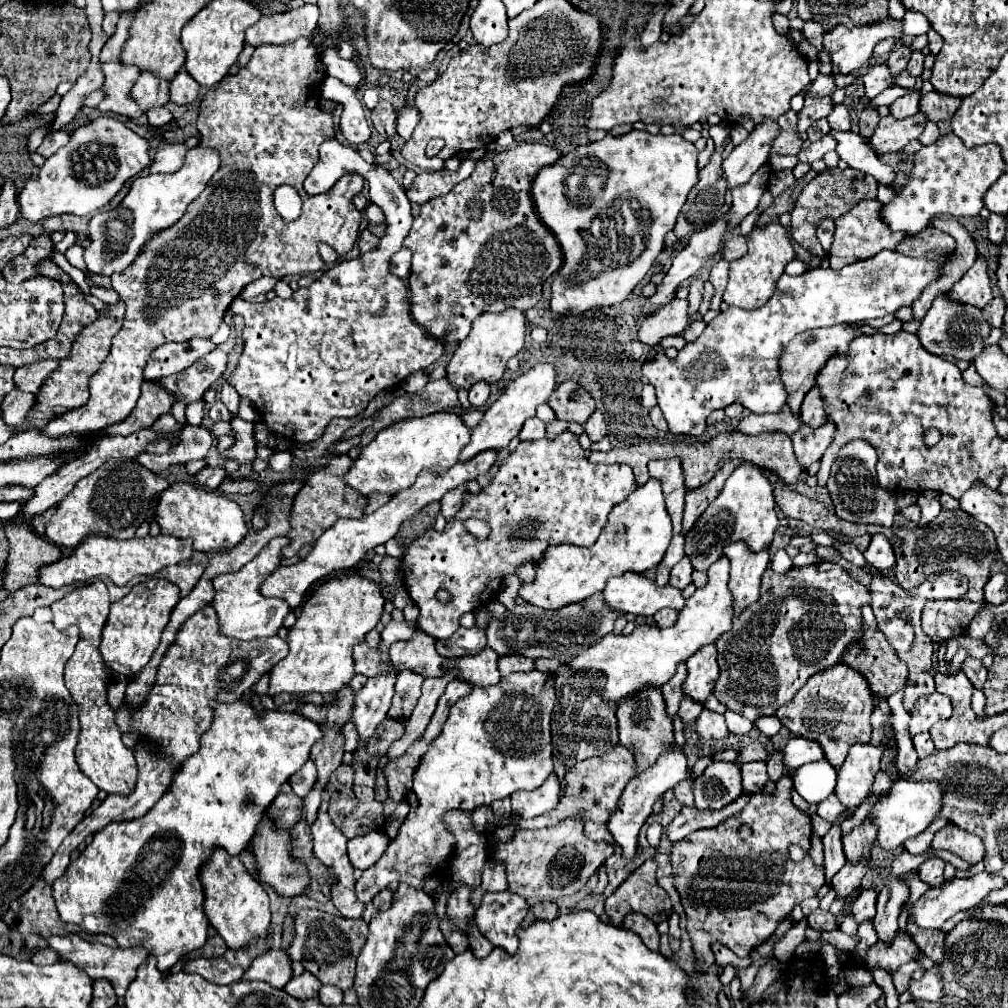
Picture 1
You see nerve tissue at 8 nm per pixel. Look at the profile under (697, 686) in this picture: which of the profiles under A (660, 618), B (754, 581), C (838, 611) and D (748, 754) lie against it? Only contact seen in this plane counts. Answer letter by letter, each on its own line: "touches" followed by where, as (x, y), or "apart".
A: apart
B: apart
C: touches (718, 667)
D: apart

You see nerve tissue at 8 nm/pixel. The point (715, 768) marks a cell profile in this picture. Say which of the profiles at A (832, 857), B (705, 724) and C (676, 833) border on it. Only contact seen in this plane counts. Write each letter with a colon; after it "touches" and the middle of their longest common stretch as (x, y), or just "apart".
A: apart
B: apart
C: touches (718, 808)

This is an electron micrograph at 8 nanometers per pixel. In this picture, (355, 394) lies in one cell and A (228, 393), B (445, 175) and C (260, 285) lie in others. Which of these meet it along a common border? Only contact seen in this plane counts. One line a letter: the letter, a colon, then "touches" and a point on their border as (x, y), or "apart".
A: touches (234, 388)
B: touches (407, 197)
C: touches (244, 299)

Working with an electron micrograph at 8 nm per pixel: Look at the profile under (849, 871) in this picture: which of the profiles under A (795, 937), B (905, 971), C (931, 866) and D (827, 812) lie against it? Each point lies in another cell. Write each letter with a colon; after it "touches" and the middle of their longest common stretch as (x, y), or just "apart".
A: apart
B: apart
C: apart
D: apart

